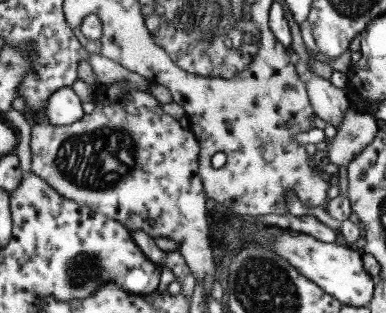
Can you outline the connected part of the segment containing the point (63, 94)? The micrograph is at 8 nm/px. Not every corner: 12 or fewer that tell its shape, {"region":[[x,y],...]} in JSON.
{"region":[[71,86],[45,106],[47,123],[66,126],[84,117]]}

